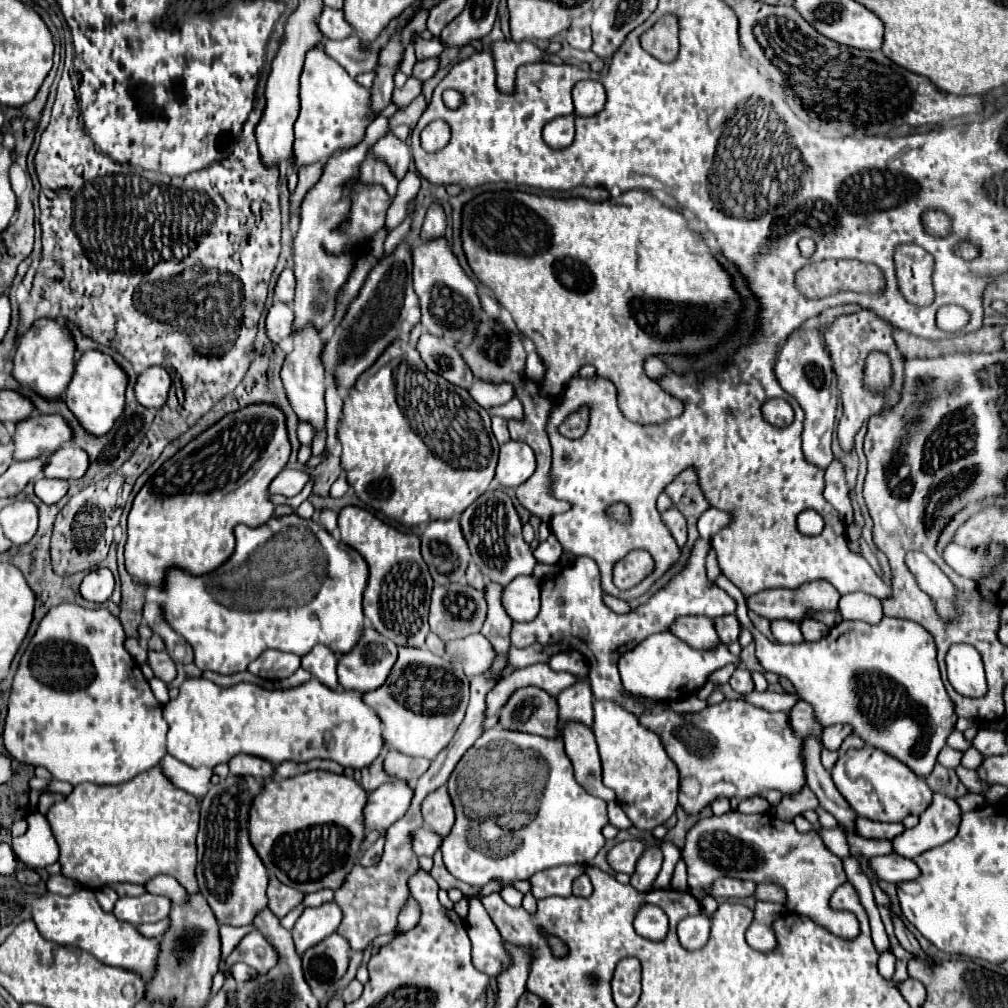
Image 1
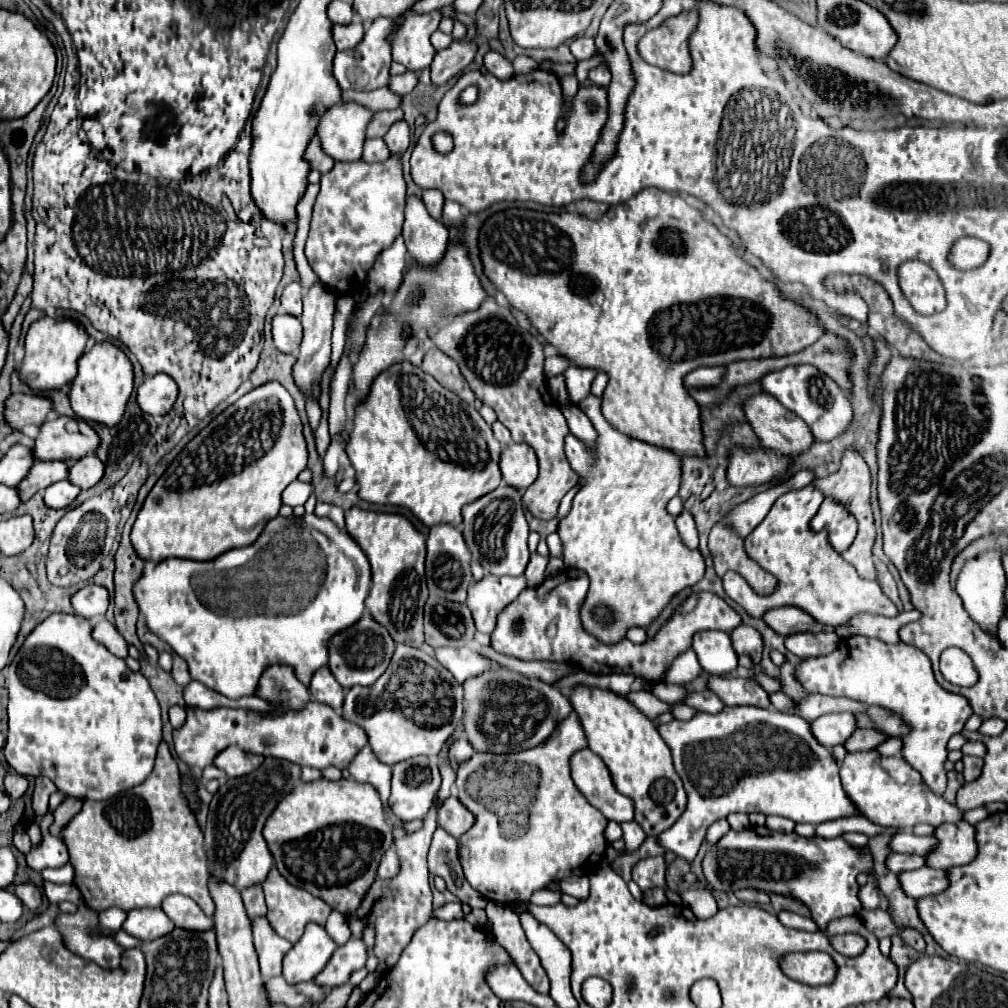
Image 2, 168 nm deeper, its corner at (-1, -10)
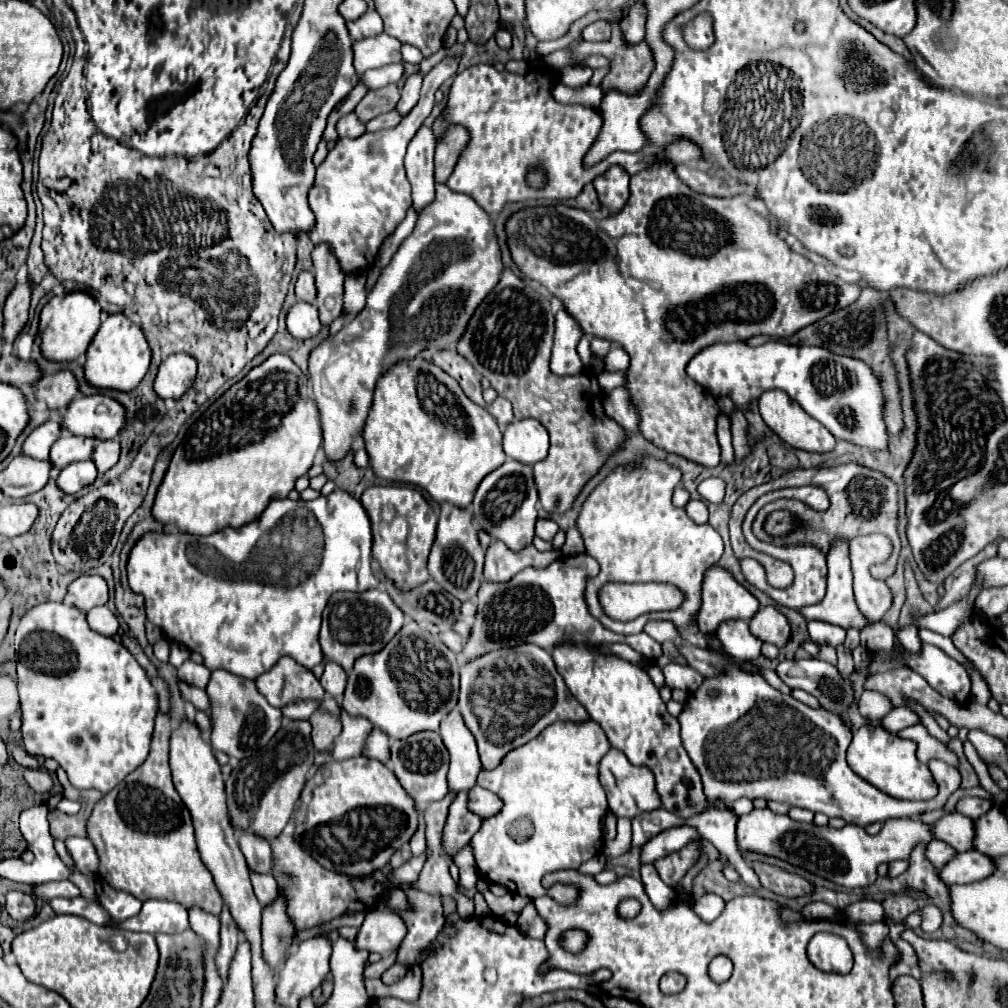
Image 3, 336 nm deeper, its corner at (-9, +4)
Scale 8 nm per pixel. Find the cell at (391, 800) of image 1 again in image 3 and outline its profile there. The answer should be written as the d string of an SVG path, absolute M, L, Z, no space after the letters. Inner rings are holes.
M416 732L408 740L396 740L390 746L390 768L396 774L398 782L418 804L432 804L442 800L448 794L446 774L448 774L448 750L442 744L438 732Z

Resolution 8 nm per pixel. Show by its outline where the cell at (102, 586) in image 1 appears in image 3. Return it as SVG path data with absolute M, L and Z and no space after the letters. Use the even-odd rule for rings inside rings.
M84 574L68 586L68 594L64 602L76 606L82 612L88 612L94 606L102 606L108 602L108 584L102 576Z

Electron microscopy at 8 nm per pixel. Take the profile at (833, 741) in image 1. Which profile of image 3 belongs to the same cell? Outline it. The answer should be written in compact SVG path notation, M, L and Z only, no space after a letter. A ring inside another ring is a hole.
M894 708L892 712L888 712L888 716L884 716L884 720L880 720L880 726L892 734L900 732L906 726L918 724L918 716L916 712L910 712L908 708Z

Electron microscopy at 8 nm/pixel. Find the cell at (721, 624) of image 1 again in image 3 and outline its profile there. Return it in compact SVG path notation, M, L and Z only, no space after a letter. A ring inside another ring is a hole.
M768 606L756 612L756 616L748 622L750 632L760 638L762 642L768 642L782 648L790 638L790 626L784 614L780 614L776 608Z

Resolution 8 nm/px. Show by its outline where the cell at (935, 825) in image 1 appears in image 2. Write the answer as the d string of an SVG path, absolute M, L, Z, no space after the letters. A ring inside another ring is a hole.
M966 820L956 824L944 824L936 828L936 838L940 838L940 850L928 858L932 868L954 868L970 864L978 854L976 828Z

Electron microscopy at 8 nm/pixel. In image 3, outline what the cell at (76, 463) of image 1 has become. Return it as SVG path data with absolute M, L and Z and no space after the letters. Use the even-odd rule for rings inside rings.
M104 440L96 442L96 452L92 454L92 460L96 464L96 470L104 474L118 462L118 456L120 456L120 444L116 440Z

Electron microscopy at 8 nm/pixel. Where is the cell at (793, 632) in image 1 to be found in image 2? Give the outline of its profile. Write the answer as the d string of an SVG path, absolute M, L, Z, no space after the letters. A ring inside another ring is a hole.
M802 632L786 638L786 648L800 658L816 658L826 656L836 650L840 644L838 634L828 632Z

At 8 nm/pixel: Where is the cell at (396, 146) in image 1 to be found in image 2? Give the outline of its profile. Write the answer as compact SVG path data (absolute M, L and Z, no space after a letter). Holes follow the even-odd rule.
M406 120L394 122L394 124L390 126L390 130L386 132L384 140L386 140L386 144L388 144L388 148L390 148L392 154L396 154L396 152L406 152L408 142L410 142L410 126L408 126L408 122L406 122Z

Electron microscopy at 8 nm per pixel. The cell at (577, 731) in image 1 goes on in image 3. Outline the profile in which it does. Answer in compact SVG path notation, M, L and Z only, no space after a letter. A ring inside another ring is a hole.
M610 748L608 754L602 756L600 760L600 784L608 796L608 804L610 804L610 810L620 818L620 816L626 816L626 818L634 818L642 812L648 812L648 810L654 810L654 808L660 808L660 796L654 788L654 780L652 780L652 772L648 768L636 768L634 764L628 762L628 758L624 756L624 752L616 750L616 748Z

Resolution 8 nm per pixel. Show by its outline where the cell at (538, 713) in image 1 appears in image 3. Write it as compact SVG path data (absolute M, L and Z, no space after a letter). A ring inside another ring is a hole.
M534 644L500 648L462 664L458 708L476 738L486 768L494 768L504 754L530 742L552 722L588 720L586 708L568 692L552 656Z

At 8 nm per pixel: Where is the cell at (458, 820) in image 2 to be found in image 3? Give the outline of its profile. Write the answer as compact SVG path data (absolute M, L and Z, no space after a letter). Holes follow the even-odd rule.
M480 786L470 788L470 792L468 792L468 810L470 812L478 814L480 818L488 818L488 816L496 814L500 808L502 808L502 800L496 794L492 794Z

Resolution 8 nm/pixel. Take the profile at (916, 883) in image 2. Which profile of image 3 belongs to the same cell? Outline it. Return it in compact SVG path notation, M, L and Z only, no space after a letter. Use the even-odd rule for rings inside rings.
M962 852L956 854L944 868L938 868L938 878L952 886L952 884L970 884L982 880L994 872L994 864L990 856L980 852Z

